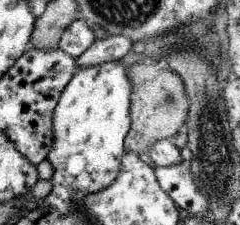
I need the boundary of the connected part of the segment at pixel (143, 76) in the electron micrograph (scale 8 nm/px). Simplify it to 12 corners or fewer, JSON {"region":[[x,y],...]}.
{"region":[[148,61],[128,69],[125,152],[171,140],[191,110],[181,75]]}

